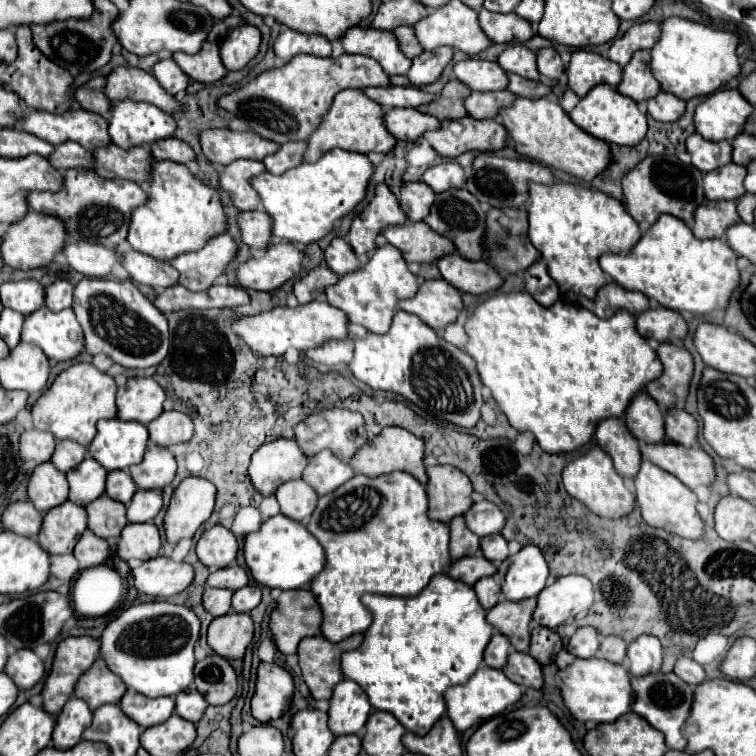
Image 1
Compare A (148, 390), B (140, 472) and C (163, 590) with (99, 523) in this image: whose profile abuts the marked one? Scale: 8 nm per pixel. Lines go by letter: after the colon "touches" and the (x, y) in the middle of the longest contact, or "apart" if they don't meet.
A: apart
B: apart
C: apart

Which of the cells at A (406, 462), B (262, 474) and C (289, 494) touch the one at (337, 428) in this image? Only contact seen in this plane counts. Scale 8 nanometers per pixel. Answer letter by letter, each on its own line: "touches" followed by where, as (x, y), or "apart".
A: touches (357, 450)
B: touches (301, 448)
C: apart

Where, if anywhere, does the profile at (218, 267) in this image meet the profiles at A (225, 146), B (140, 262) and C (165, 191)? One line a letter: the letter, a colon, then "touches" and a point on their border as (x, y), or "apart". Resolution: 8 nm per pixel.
A: apart
B: touches (175, 269)
C: touches (197, 249)

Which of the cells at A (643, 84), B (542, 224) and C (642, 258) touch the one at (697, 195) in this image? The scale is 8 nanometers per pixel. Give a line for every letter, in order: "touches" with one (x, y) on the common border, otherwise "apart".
A: apart
B: touches (630, 215)
C: touches (672, 216)

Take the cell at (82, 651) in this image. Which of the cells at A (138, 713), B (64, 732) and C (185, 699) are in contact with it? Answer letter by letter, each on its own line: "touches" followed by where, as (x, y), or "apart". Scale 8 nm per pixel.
A: apart
B: touches (64, 705)
C: apart

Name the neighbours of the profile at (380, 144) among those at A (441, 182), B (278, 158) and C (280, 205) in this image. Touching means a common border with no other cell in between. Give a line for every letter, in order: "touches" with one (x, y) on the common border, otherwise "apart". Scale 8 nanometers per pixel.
A: apart
B: touches (304, 151)
C: touches (332, 149)

